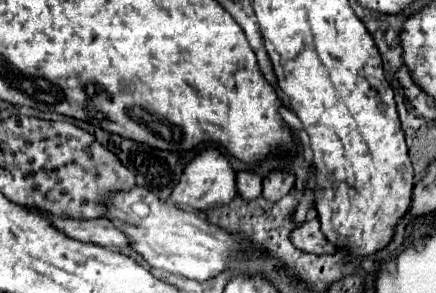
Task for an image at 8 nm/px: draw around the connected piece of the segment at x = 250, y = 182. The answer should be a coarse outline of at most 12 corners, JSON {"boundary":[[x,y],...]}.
{"boundary":[[242,170],[236,188],[244,200],[262,194],[262,176]]}

